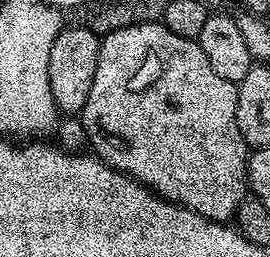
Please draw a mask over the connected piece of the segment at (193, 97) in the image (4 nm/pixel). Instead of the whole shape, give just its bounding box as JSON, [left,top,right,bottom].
[80,22,248,223]

